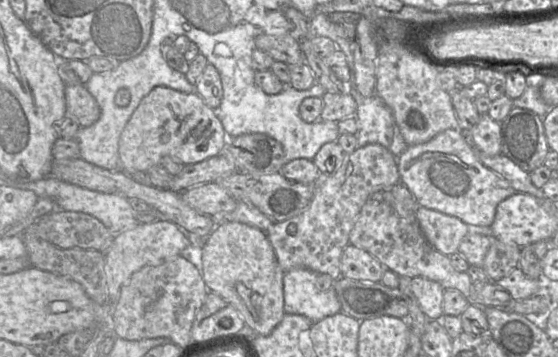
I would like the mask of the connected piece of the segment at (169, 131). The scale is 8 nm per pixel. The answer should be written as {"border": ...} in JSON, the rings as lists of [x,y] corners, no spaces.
{"border":[[[157,86],[141,100],[120,135],[120,168],[125,172],[148,171],[160,165],[164,156],[171,156],[185,165],[198,163],[220,154],[227,139],[215,110],[206,105],[196,91],[183,93]]]}

